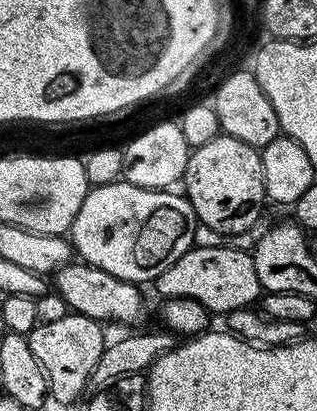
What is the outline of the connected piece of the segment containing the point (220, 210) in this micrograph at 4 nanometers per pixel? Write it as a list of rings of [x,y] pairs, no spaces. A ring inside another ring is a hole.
[[[220,134],[209,145],[194,148],[187,156],[187,168],[181,180],[182,190],[192,203],[199,223],[217,229],[222,235],[252,230],[267,199],[261,157],[254,147]]]

